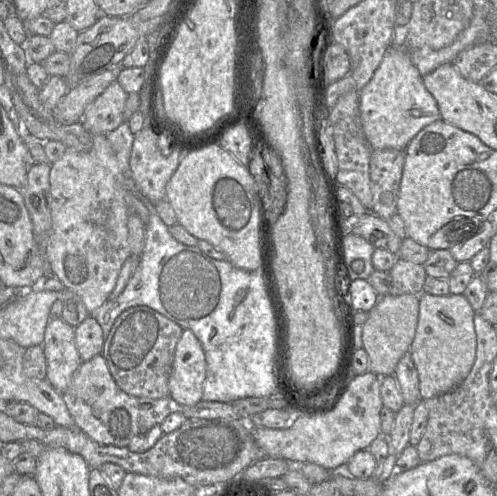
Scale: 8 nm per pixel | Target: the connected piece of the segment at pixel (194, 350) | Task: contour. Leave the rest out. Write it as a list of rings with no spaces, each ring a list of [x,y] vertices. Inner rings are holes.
[[[185,329],[174,352],[169,376],[169,396],[182,406],[192,406],[202,400],[206,379],[206,358],[200,341]]]

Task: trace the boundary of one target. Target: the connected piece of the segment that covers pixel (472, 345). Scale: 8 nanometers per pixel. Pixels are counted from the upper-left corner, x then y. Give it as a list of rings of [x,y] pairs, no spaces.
[[[463,294],[419,295],[418,323],[410,353],[418,371],[422,400],[453,390],[469,374],[477,347],[474,316],[475,311]]]

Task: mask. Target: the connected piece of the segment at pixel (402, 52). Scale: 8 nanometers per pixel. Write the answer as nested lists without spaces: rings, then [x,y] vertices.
[[[389,47],[370,81],[359,91],[363,134],[372,150],[405,150],[424,127],[441,119],[437,103],[425,88],[422,76],[406,49]]]

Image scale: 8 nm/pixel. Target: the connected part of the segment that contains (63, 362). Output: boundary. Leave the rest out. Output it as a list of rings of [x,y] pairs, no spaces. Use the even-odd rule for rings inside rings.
[[[62,318],[50,319],[42,346],[47,359],[46,379],[62,393],[82,363],[75,343],[75,328]]]

